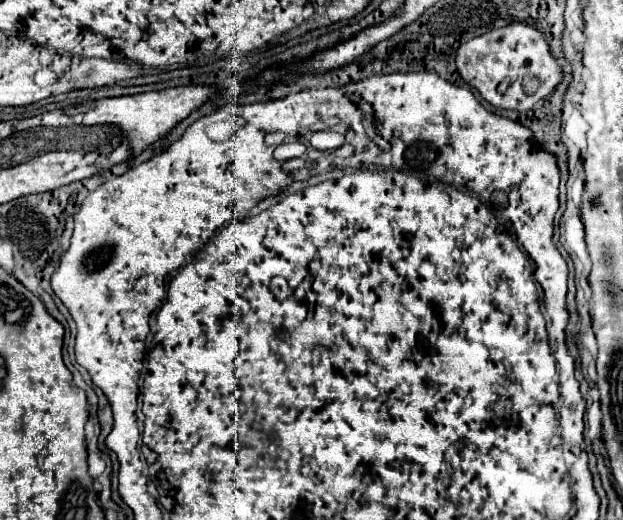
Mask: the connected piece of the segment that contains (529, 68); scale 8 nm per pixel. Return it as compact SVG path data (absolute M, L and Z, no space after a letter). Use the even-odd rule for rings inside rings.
M514 22L504 28L496 28L484 36L478 36L458 48L456 66L460 78L476 88L486 102L494 108L506 108L526 112L534 102L546 98L554 86L562 80L562 68L554 62L548 44L534 26ZM524 78L538 78L538 90L534 94L524 92Z

